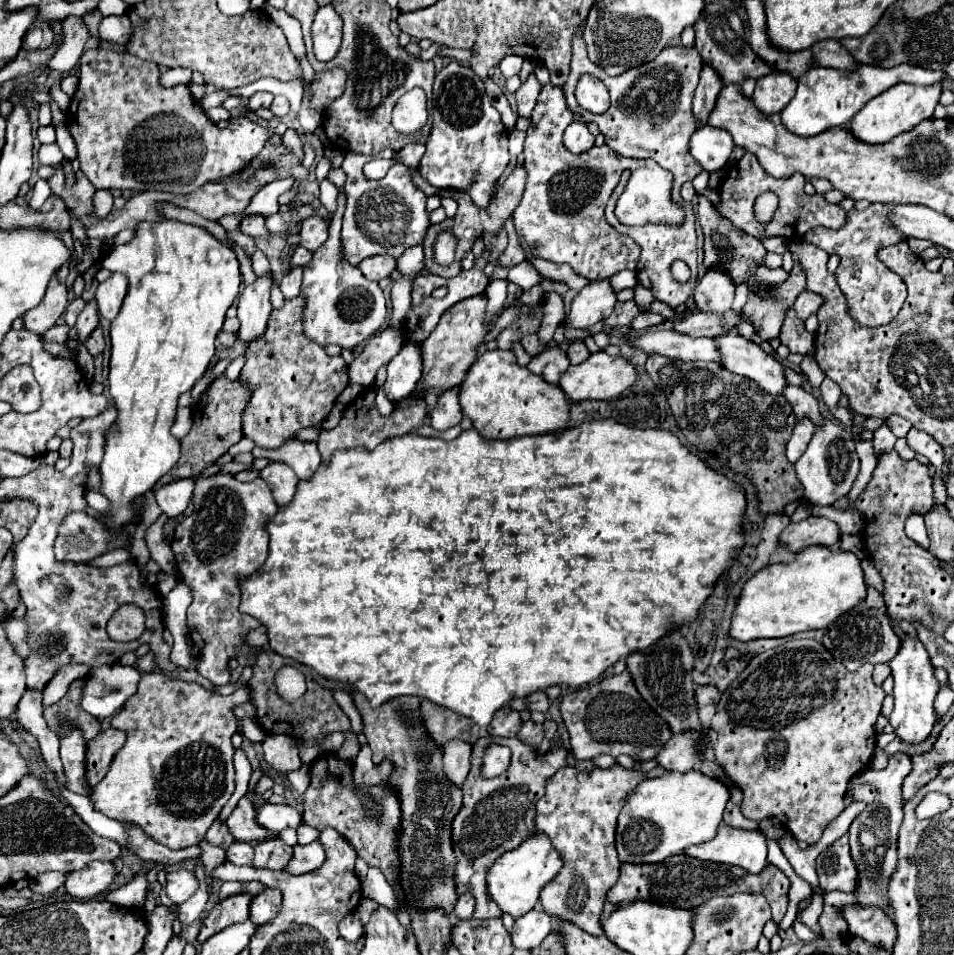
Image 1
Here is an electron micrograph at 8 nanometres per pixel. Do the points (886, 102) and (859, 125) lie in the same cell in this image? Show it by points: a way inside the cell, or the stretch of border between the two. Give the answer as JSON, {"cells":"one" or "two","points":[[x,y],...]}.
{"cells":"one","points":[[875,111]]}

